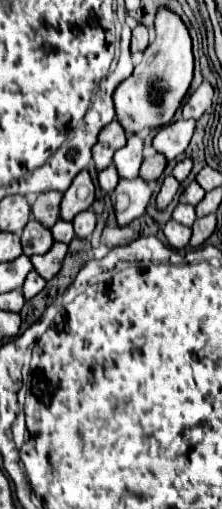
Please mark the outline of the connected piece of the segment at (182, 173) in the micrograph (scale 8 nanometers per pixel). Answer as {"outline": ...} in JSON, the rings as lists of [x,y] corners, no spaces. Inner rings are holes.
{"outline":[[[184,158],[184,160],[180,160],[176,166],[174,166],[174,178],[178,180],[178,182],[184,182],[186,180],[186,176],[190,174],[190,170],[192,170],[192,160],[190,158]]]}

